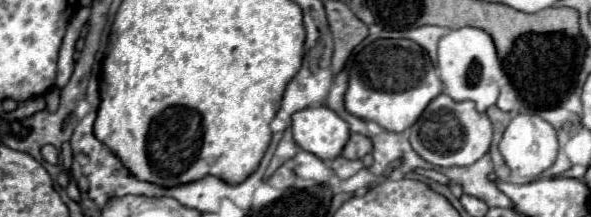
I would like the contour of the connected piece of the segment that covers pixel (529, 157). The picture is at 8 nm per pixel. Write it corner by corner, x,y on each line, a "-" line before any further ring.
517,115
507,125
507,129
501,137
501,143
499,143
499,151
501,151
507,167
515,175
521,173
521,177
533,179
533,177
539,177
545,169
549,169
553,165
553,161
557,157
557,135
555,135
555,129
539,115

